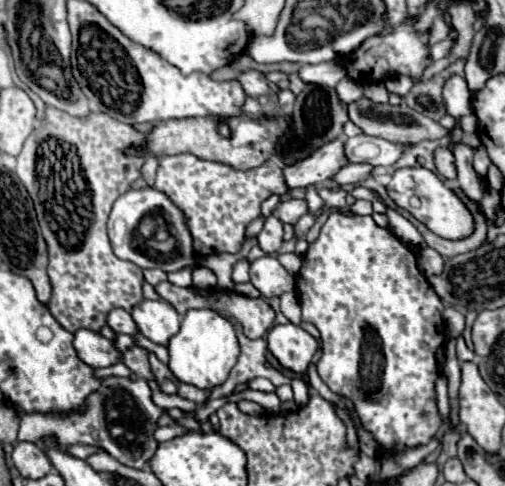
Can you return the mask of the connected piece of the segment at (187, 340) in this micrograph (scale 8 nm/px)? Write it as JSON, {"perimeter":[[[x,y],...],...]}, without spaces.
{"perimeter":[[[189,310],[181,320],[181,330],[169,340],[169,370],[179,382],[191,384],[201,390],[211,390],[221,386],[231,368],[237,362],[239,344],[235,336],[235,328],[229,320],[221,318],[213,310]]]}

